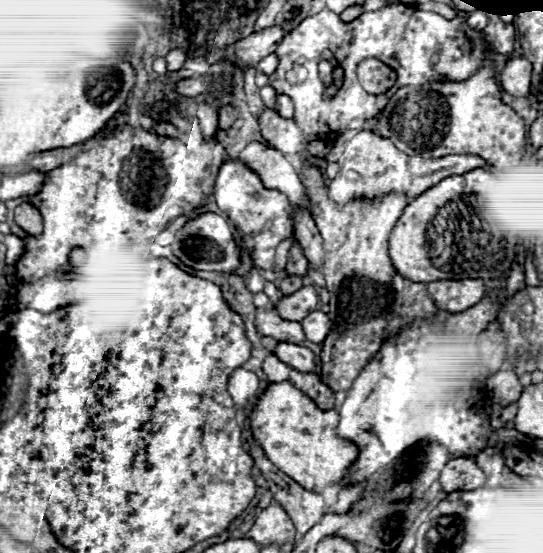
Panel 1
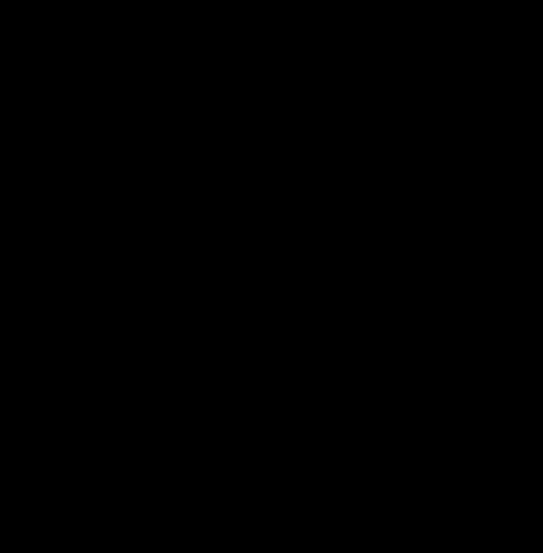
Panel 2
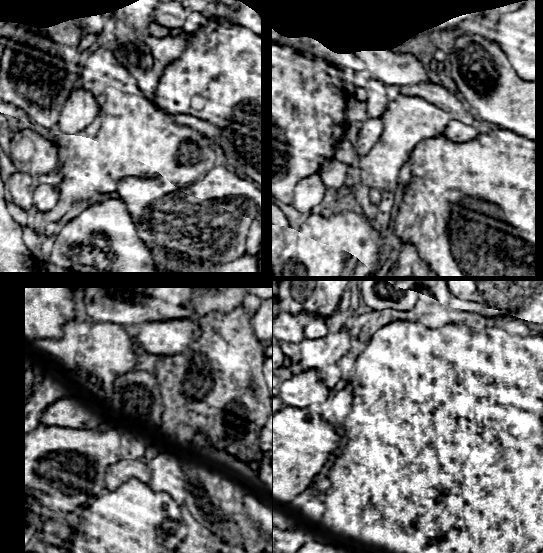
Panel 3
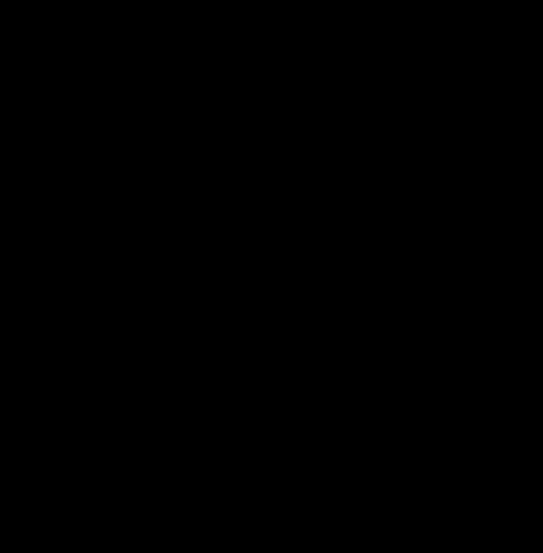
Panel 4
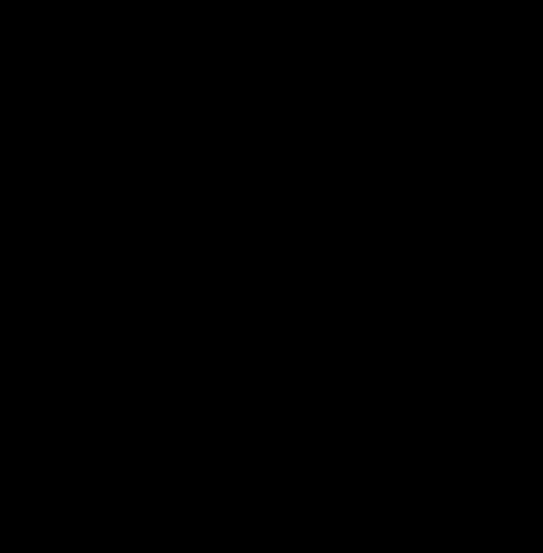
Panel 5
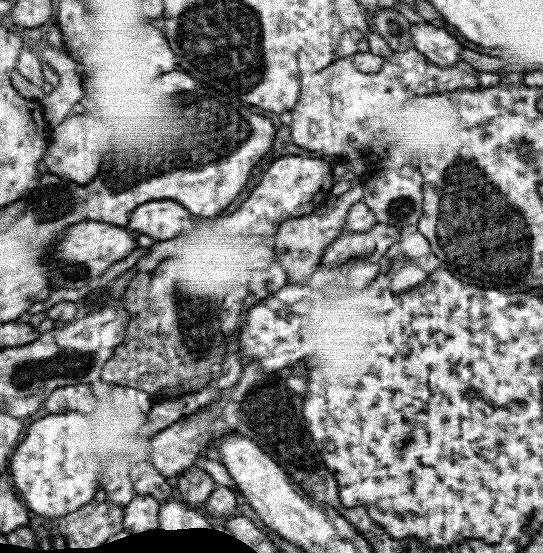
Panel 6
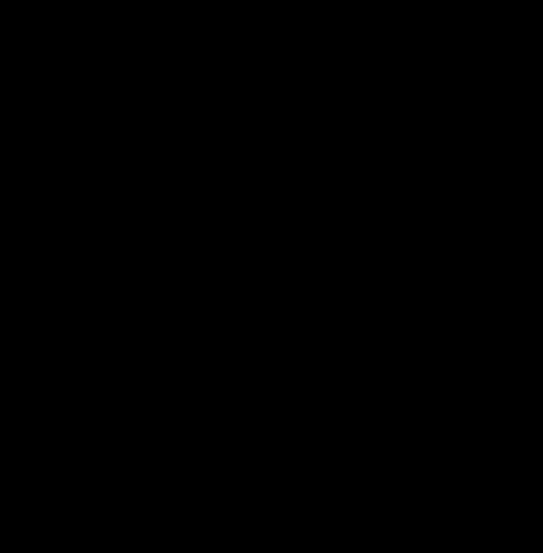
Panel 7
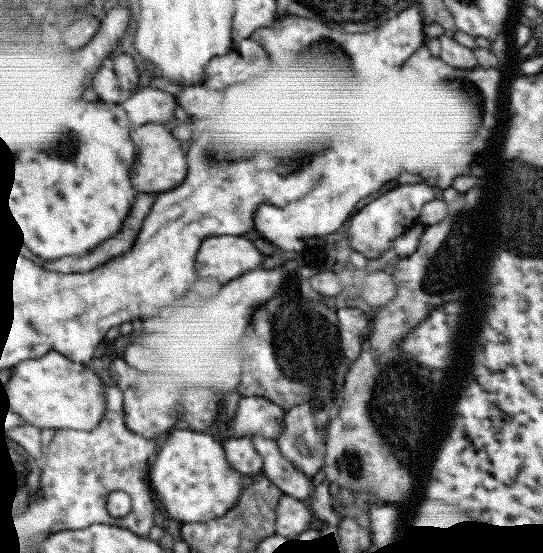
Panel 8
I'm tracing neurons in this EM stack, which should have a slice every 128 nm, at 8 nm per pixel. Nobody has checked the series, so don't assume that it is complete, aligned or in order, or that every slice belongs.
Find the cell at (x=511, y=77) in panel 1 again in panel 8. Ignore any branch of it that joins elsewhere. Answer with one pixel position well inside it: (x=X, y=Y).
(x=76, y=36)

